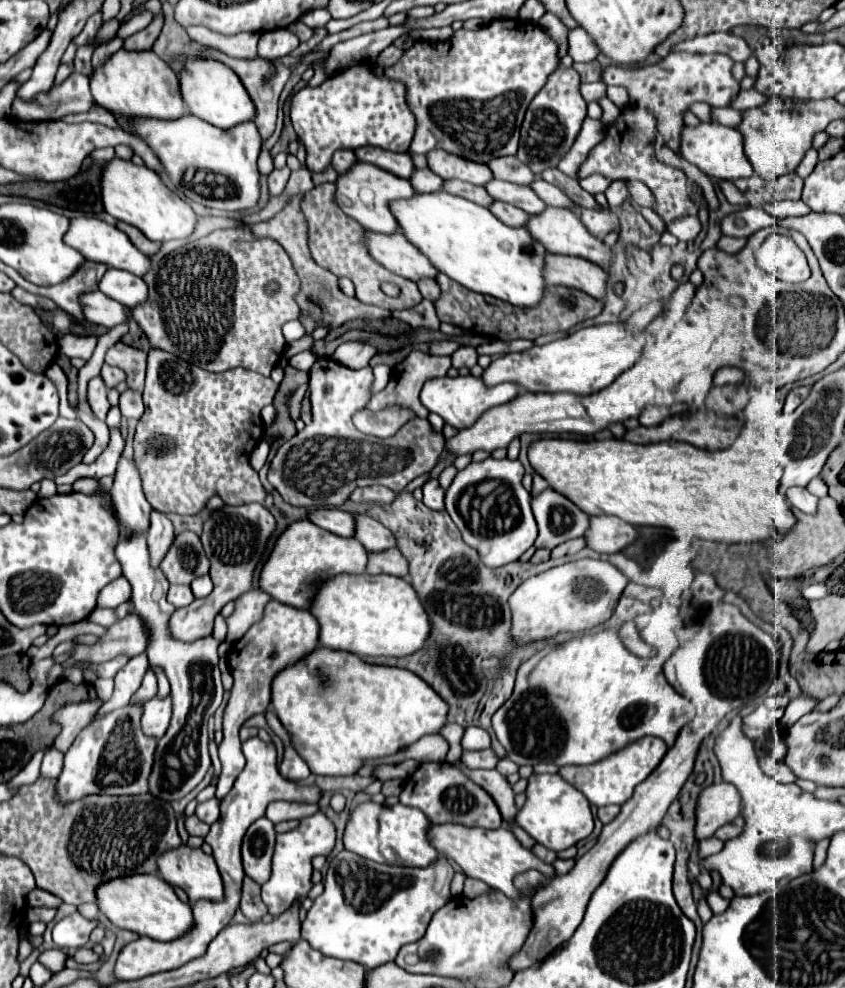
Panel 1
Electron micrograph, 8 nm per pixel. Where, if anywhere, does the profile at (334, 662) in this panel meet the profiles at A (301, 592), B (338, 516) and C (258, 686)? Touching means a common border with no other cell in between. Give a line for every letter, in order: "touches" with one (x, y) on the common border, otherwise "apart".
A: apart
B: apart
C: touches (284, 669)

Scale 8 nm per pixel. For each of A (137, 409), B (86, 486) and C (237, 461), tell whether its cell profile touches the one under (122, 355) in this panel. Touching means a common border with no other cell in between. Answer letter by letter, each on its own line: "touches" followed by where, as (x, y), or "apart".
A: touches (134, 390)
B: apart
C: touches (145, 372)

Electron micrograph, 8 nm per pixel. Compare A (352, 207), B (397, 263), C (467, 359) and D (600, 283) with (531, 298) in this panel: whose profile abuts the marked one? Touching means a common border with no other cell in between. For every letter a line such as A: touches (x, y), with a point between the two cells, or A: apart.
A: touches (394, 214)
B: touches (420, 251)
C: apart
D: touches (545, 269)

